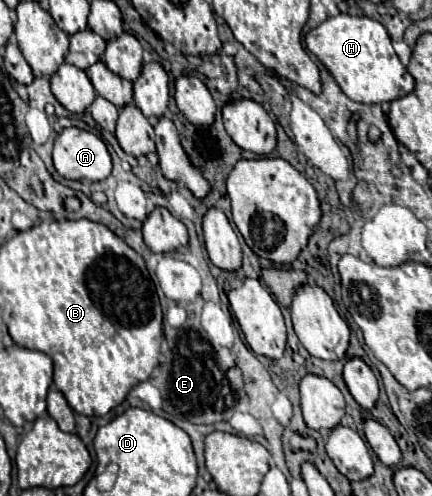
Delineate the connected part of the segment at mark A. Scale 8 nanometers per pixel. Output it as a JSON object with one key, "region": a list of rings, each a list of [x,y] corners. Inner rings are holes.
{"region":[[[63,128],[55,140],[53,166],[65,180],[105,180],[111,174],[111,156],[105,142],[79,128]]]}

